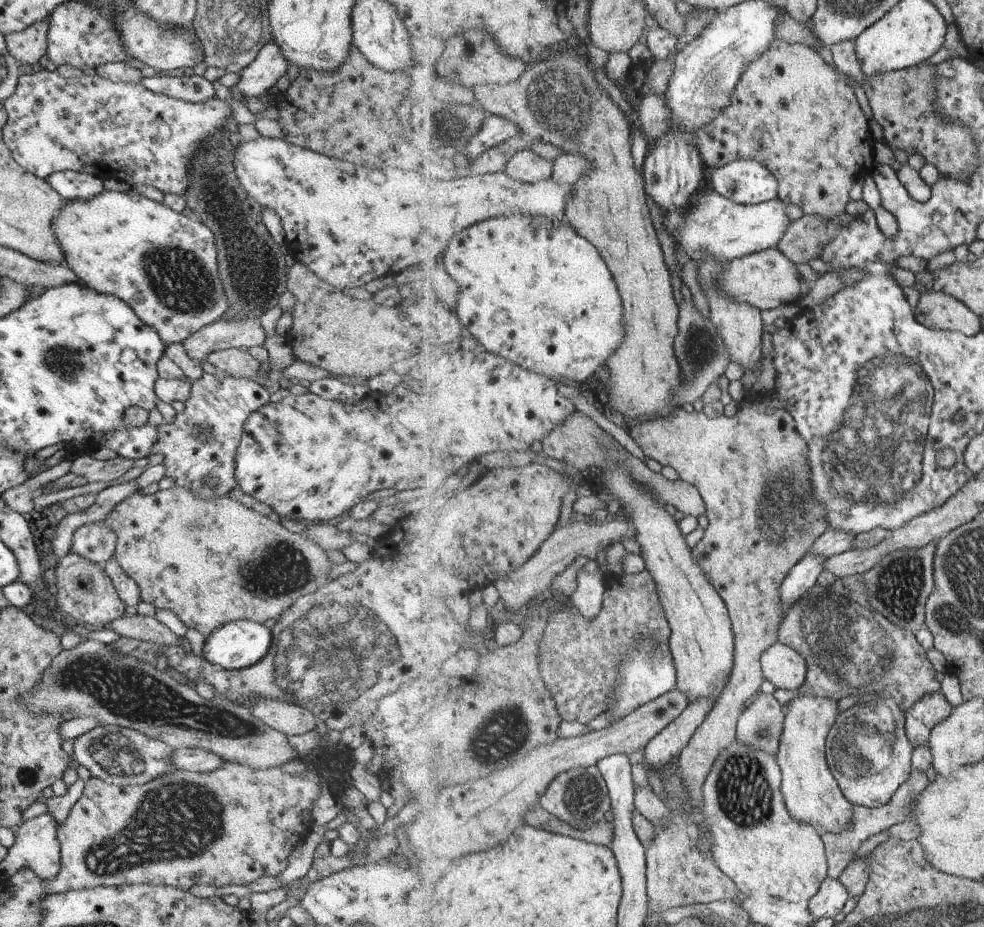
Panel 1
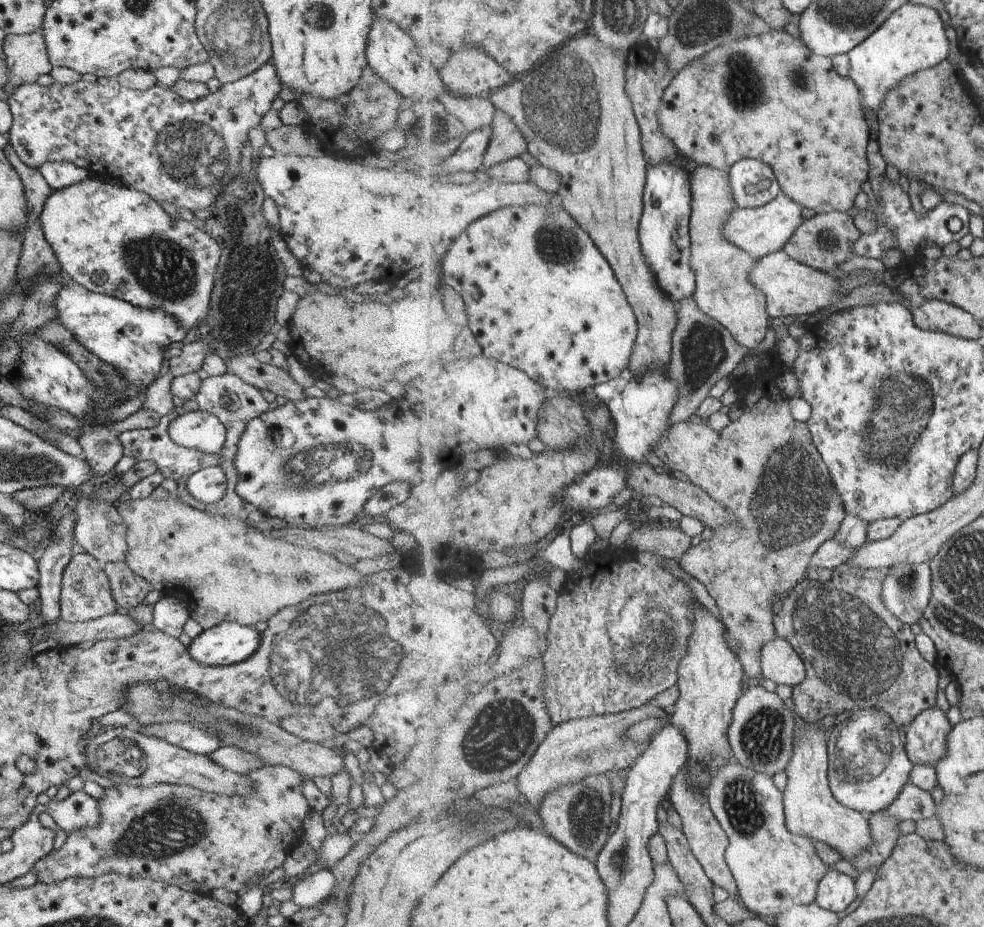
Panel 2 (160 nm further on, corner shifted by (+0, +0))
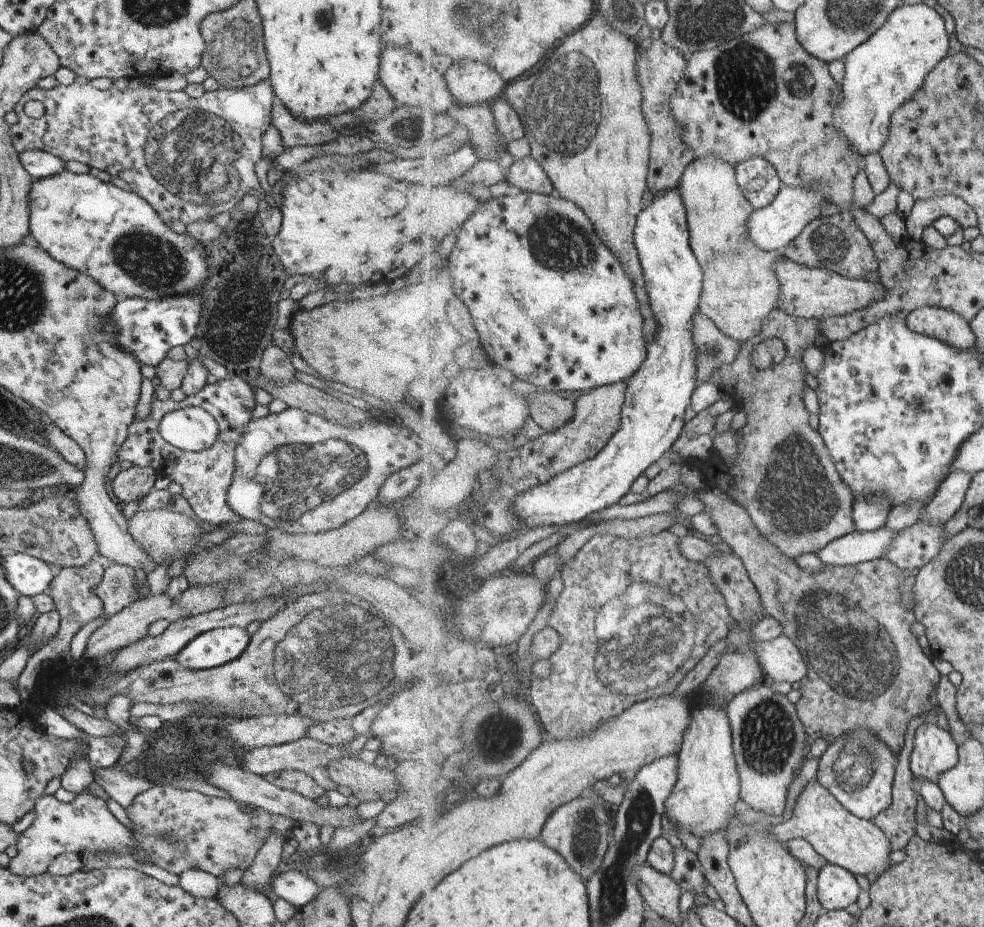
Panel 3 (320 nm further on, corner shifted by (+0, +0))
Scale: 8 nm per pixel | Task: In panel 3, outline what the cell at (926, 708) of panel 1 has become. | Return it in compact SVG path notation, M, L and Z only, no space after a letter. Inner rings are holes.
M935 720L922 724L916 730L910 763L914 777L925 783L939 784L941 776L958 766L960 754L949 734Z

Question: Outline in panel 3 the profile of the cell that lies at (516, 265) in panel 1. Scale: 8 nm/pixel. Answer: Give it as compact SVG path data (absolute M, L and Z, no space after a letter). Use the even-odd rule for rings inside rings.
M521 191L518 195L506 195L481 202L474 215L462 226L450 243L445 271L455 287L457 298L471 311L488 360L509 369L519 379L541 386L547 391L576 396L584 390L593 391L599 387L627 382L637 374L647 360L649 342L645 334L646 320L634 280L627 274L614 252L611 252L611 249L602 241L590 216L587 216L587 213L575 201L567 200L561 194L544 195L538 192Z

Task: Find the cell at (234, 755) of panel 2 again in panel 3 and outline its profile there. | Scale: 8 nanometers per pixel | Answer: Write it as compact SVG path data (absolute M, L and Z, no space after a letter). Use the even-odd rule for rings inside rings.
M305 736L299 740L283 743L282 745L251 749L249 752L243 754L243 764L241 768L259 775L260 777L284 770L301 771L308 777L311 777L316 782L317 786L328 791L329 789L335 789L336 785L327 777L325 768L327 768L327 764L333 759L340 757L349 757L346 755L346 751L343 750L342 746L329 745L326 747L319 741Z

